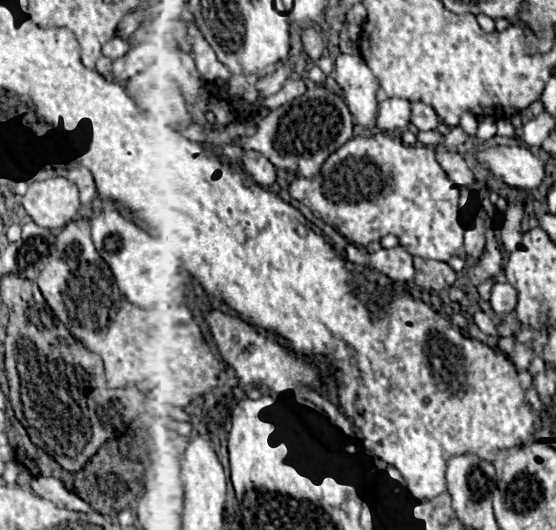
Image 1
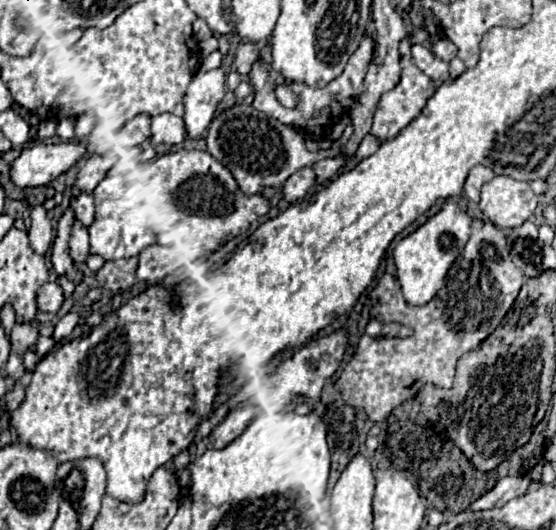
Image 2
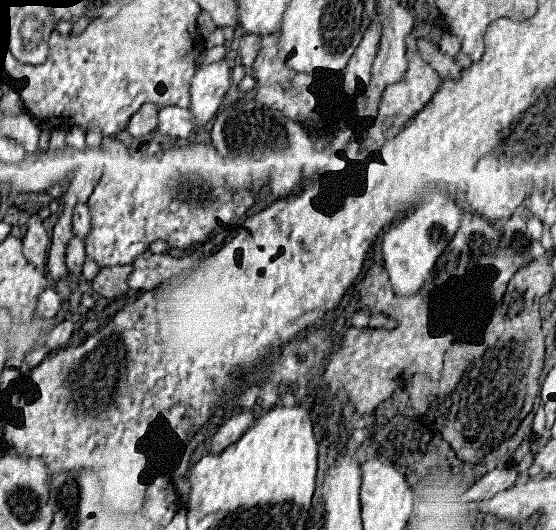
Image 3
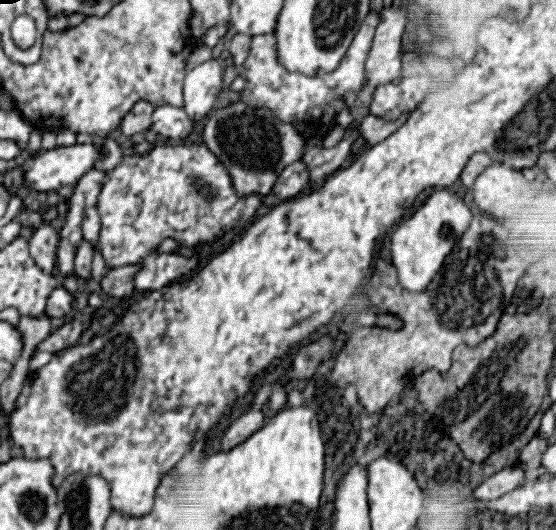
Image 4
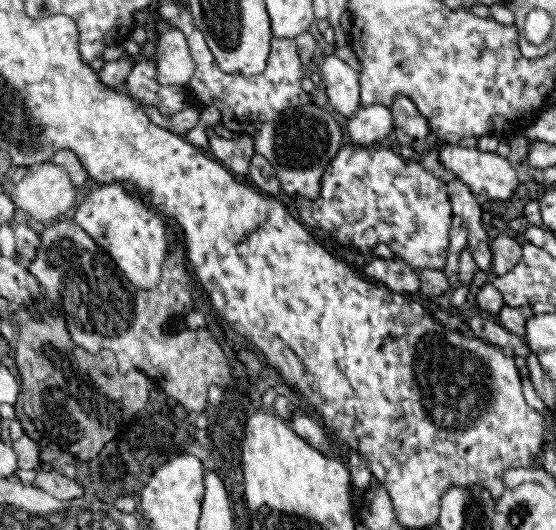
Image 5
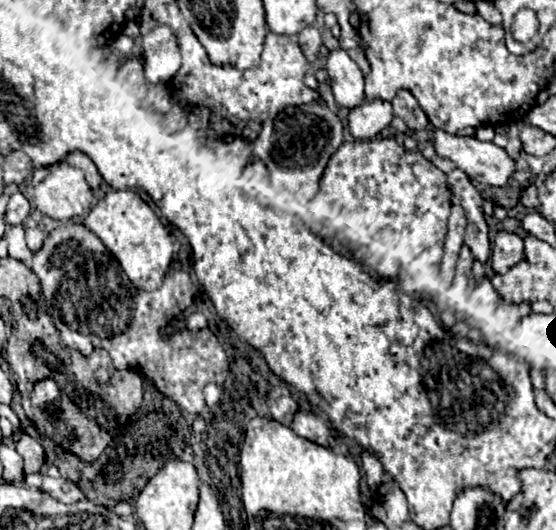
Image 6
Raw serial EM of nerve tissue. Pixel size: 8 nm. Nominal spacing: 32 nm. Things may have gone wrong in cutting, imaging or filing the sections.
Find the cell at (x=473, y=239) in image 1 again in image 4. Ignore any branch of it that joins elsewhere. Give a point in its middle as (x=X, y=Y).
(x=83, y=256)

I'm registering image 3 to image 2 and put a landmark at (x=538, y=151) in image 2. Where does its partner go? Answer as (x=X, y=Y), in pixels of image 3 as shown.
(x=542, y=145)

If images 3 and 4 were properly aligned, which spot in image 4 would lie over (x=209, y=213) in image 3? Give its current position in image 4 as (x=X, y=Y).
(x=217, y=213)

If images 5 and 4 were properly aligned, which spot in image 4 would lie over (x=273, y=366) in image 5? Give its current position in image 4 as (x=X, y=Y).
(x=286, y=361)

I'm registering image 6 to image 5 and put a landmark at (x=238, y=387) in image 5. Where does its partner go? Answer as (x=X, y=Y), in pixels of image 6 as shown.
(x=237, y=389)

